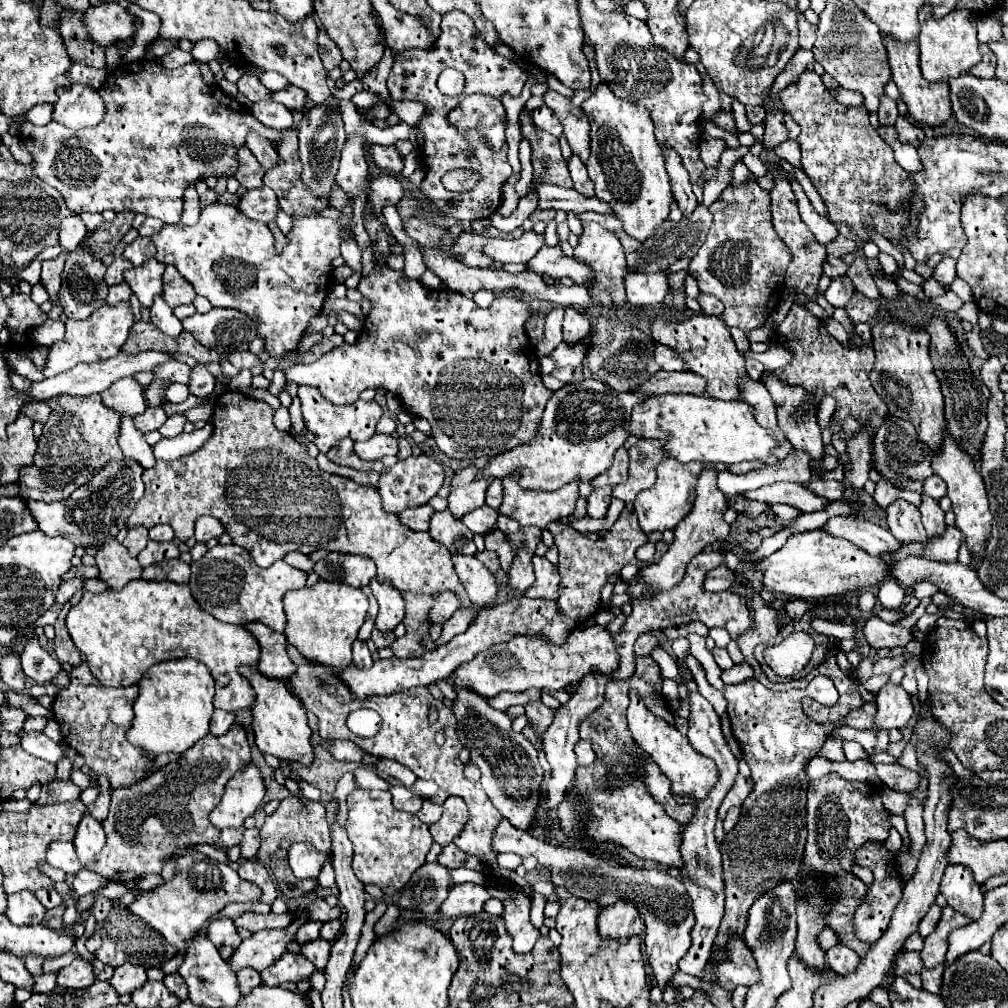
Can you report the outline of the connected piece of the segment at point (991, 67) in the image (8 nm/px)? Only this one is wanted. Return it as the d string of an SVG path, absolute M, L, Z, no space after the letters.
M981 44L979 50L981 50L983 60L975 68L971 68L969 74L971 76L977 76L977 78L995 78L995 56L987 48L987 44Z

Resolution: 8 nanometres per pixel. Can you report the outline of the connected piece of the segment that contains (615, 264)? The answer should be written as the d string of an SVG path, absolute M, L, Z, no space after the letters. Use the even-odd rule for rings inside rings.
M583 224L583 236L579 238L579 246L575 248L575 258L583 264L587 264L593 270L593 284L589 284L589 290L593 298L603 308L619 308L625 304L625 288L623 288L623 276L625 276L625 254L621 248L621 242L615 234L605 230L601 224Z

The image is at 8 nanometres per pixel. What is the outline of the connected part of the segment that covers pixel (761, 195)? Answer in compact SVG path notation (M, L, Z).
M725 188L709 206L713 224L707 242L691 260L687 272L697 280L701 292L719 298L725 304L723 322L729 328L739 328L745 336L765 324L769 314L779 304L779 294L785 282L785 270L791 262L787 244L777 236L771 224L769 194L761 188Z

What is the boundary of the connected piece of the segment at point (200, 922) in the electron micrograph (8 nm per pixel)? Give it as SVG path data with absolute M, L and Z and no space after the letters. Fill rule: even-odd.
M187 852L175 860L175 876L161 886L155 886L149 892L137 896L127 910L151 924L157 932L165 936L167 942L175 944L177 950L183 950L183 944L191 932L199 932L211 916L219 914L229 902L259 902L261 892L255 884L239 880L239 874L223 862L203 860L203 854Z

